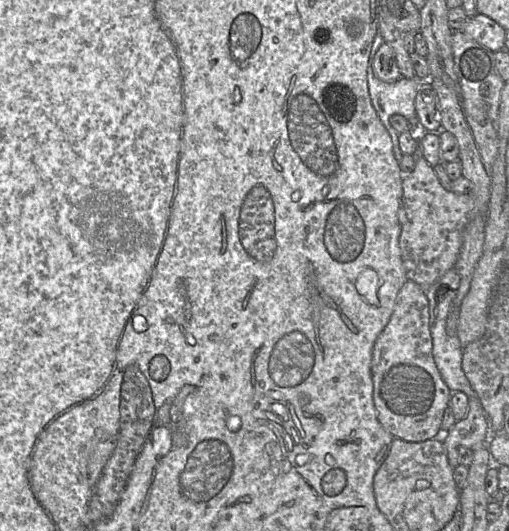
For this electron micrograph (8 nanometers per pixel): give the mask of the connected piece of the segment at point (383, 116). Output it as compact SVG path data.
M378 31L374 38L368 60L368 89L372 105L390 134L393 143L393 153L399 165L404 154L399 147L398 132L390 124L390 117L393 114L400 114L408 120L410 126L416 133L422 132L418 126L415 98L419 86L424 80L418 76L414 76L411 79L401 77L393 82L385 82L377 78L373 71L373 60L383 42L383 37Z

